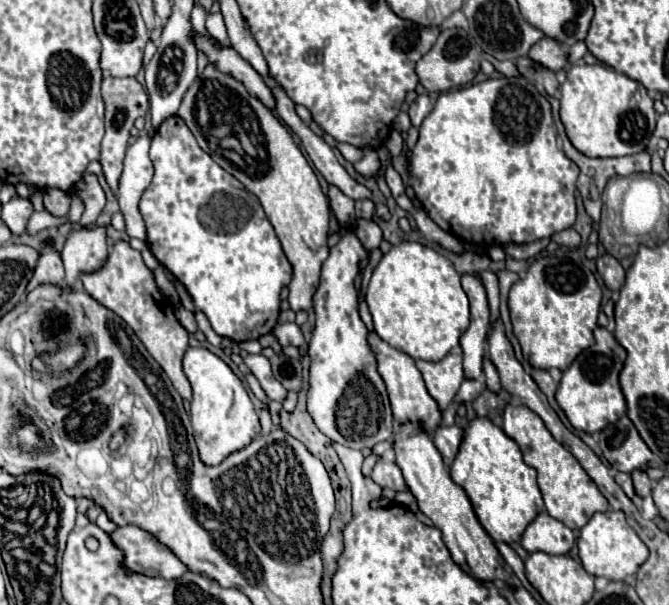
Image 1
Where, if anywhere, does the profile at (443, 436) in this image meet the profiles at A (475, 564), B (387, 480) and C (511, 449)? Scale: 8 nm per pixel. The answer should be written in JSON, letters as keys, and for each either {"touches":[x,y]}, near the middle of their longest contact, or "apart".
{"A":{"touches":[439,452]},"B":"apart","C":{"touches":[458,448]}}

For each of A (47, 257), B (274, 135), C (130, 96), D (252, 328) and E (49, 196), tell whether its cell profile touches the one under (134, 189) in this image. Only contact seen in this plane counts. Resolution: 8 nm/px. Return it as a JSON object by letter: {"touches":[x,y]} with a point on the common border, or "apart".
{"A":"apart","B":"apart","C":{"touches":[122,167]},"D":{"touches":[146,188]},"E":"apart"}

